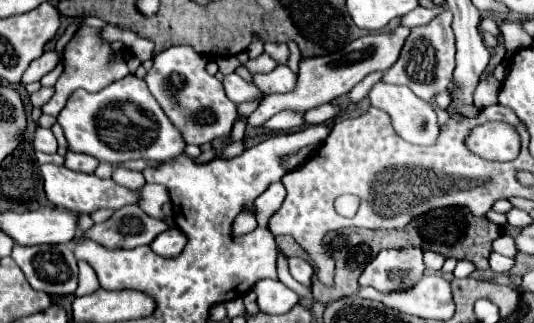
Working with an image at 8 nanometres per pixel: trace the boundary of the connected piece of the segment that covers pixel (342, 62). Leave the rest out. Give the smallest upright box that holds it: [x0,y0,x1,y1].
[248,27,410,127]

